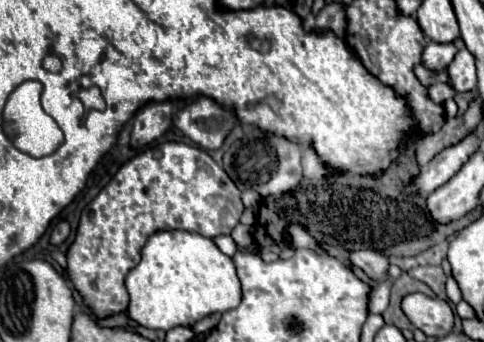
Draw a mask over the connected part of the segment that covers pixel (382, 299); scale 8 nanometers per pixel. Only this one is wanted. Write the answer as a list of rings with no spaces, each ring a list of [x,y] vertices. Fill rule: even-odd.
[[[386,280],[386,282],[382,282],[380,286],[376,286],[376,288],[370,292],[368,310],[370,310],[372,314],[382,314],[382,312],[388,308],[390,288],[392,288],[392,280]]]

